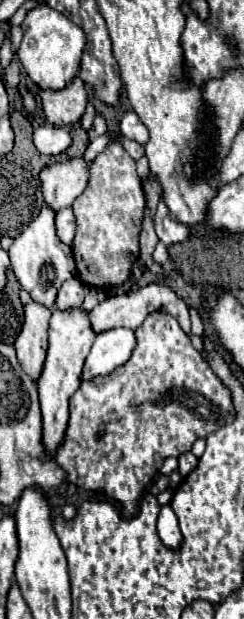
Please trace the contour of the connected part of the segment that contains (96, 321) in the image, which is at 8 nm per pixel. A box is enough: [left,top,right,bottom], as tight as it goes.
[90,282,190,336]

